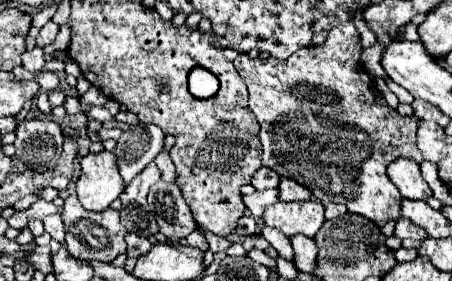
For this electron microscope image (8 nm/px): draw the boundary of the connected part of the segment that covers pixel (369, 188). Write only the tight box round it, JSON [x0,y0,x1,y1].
[233,21,424,227]

